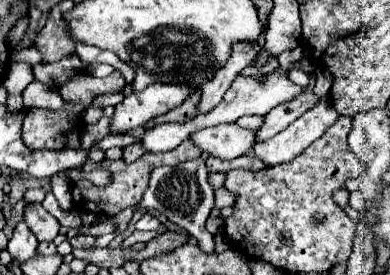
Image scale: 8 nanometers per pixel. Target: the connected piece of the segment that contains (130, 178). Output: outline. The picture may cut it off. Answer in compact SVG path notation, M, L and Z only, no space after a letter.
M184 140L178 148L170 150L170 152L164 152L164 154L150 154L146 152L142 158L138 158L136 162L132 162L130 166L124 162L124 160L114 160L114 168L108 168L112 172L110 176L110 184L106 186L94 186L92 182L88 180L80 180L78 186L82 186L82 190L72 190L72 196L74 196L74 206L78 210L88 210L88 212L100 212L100 214L118 214L126 208L134 208L140 204L142 200L142 194L144 190L148 188L148 182L150 182L150 172L154 166L178 166L186 160L196 160L200 158L200 150L192 144L192 140Z

